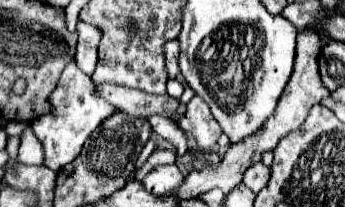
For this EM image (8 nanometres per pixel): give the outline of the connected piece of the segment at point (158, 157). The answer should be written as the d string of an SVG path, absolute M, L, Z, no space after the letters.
M155 150L149 158L147 158L147 162L137 170L137 174L135 174L135 180L141 180L145 174L149 174L155 166L159 166L159 164L173 164L175 162L175 152L173 150Z

